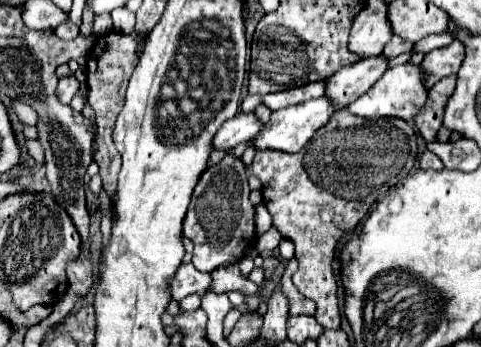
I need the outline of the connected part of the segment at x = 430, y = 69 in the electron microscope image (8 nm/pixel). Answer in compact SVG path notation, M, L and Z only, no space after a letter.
M453 40L449 46L431 50L425 60L421 62L425 74L427 74L427 88L431 88L437 80L449 76L449 74L457 74L461 62L465 58L465 46L461 40Z

